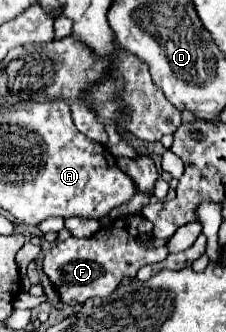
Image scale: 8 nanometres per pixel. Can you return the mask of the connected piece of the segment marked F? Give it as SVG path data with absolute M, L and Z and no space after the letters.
M140 215L124 217L120 223L112 225L112 231L98 231L88 239L70 237L54 245L44 255L44 273L60 293L60 299L68 305L84 303L90 297L106 297L120 285L122 275L136 275L142 265L166 259L166 247L146 249L140 245L140 241L148 237L152 237L152 227L146 219L140 219Z

